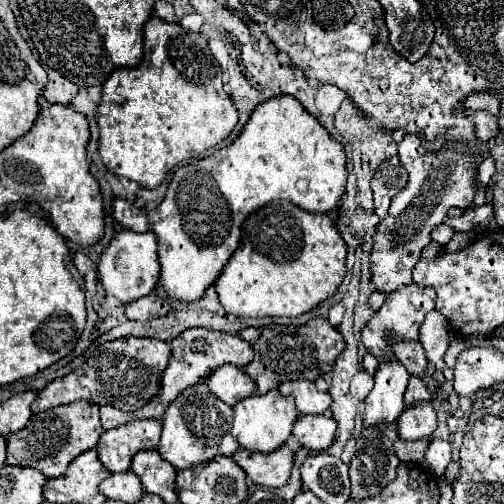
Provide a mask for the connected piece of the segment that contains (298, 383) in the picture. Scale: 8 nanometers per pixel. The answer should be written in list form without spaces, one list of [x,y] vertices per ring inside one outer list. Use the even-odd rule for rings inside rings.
[[[295,380],[285,384],[285,394],[295,398],[295,406],[301,414],[323,414],[331,406],[331,396],[319,392],[309,380]]]

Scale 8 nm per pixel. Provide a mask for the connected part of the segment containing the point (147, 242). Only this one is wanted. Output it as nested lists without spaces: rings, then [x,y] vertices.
[[[121,230],[111,240],[111,244],[103,250],[99,258],[99,274],[101,284],[105,286],[107,294],[115,296],[119,302],[129,304],[135,302],[147,294],[151,294],[159,280],[159,260],[157,260],[157,238],[151,232],[133,232],[133,230]]]

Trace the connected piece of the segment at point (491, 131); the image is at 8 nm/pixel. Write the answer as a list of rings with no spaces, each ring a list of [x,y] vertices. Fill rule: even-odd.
[[[465,110],[465,116],[475,124],[475,136],[479,138],[479,144],[493,140],[495,134],[501,130],[499,116],[491,114],[489,110]]]

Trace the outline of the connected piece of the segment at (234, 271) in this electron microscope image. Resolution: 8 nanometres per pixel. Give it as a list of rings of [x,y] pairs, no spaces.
[[[273,202],[243,222],[241,244],[215,282],[227,314],[297,318],[331,298],[345,278],[347,244],[327,214],[307,212],[291,202]]]

